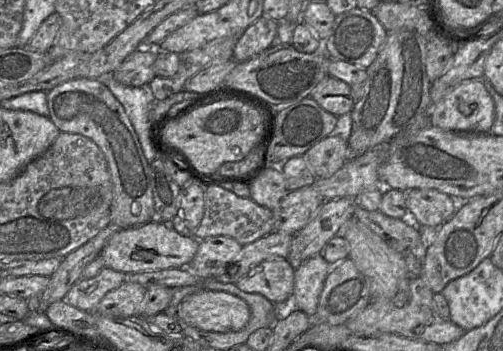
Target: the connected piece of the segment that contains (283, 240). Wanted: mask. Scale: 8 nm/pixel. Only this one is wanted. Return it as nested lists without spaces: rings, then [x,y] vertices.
[[[272,231],[258,240],[243,245],[240,253],[224,273],[210,277],[224,283],[236,283],[261,262],[277,257],[287,258],[293,235]]]

